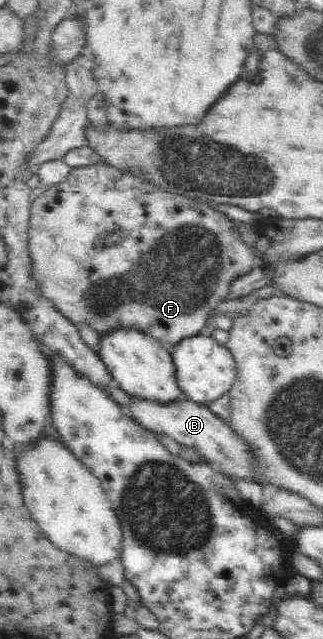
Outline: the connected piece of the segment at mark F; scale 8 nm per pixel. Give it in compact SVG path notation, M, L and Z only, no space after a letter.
M106 162L92 163L69 167L67 174L59 181L45 187L45 191L31 201L30 215L30 252L34 258L35 276L42 286L44 295L56 302L58 309L74 323L88 323L96 331L103 332L120 324L136 326L150 334L154 334L161 342L178 343L183 337L201 333L208 314L225 299L228 285L233 279L252 271L255 247L245 243L238 229L238 221L234 221L210 205L205 199L191 199L188 196L162 191L157 186L134 175L113 169Z

